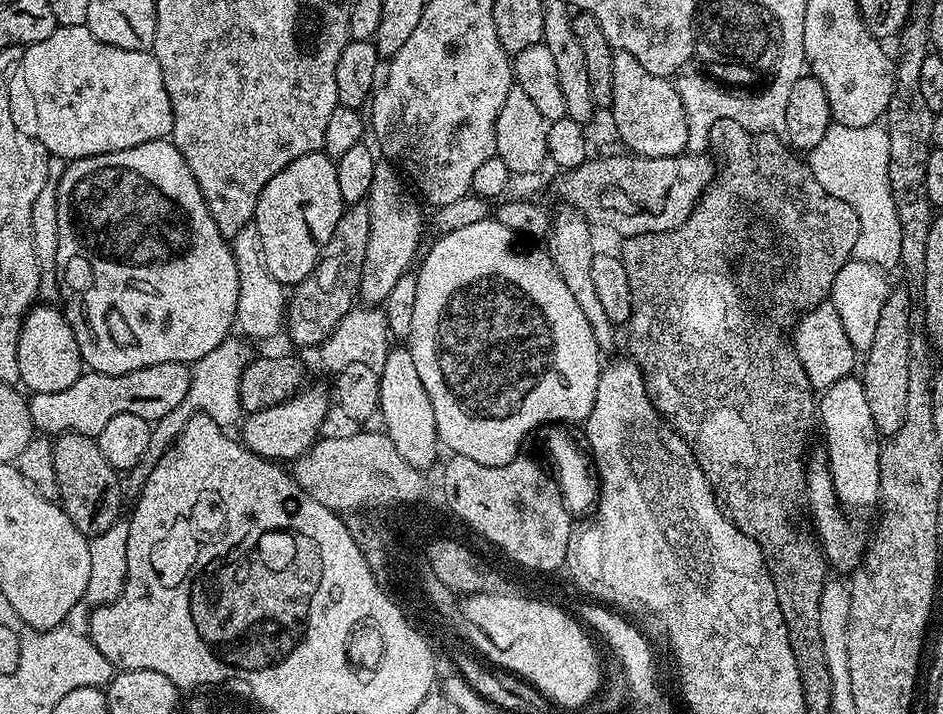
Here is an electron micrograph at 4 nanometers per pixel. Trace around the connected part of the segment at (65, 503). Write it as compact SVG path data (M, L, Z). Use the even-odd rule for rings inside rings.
M64 432L52 440L54 475L58 478L59 505L70 522L86 537L106 534L120 519L120 480L117 469L102 458L95 439L86 434Z

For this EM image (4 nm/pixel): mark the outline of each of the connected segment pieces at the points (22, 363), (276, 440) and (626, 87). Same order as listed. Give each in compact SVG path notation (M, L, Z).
M45 303L31 307L21 326L21 337L18 340L19 383L29 393L58 394L58 390L74 386L85 368L84 359L78 350L78 338L74 338L74 330L63 311Z
M316 384L313 388L305 387L303 390L296 393L291 400L278 406L270 406L262 408L259 412L253 412L243 421L244 436L242 435L242 443L244 447L250 449L254 454L265 456L268 460L277 462L295 462L301 454L308 451L313 444L316 443L321 435L320 427L324 424L324 419L328 416L328 400L330 404L330 392L323 388L322 385Z
M616 52L614 98L610 109L616 132L629 153L637 156L679 156L688 148L688 123L682 98L667 76L650 74L638 58Z

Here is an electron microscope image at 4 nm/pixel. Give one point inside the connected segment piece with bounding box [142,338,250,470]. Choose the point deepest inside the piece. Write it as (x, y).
(214, 390)

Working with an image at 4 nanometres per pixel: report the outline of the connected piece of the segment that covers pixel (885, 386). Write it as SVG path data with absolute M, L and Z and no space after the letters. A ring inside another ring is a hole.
M889 291L886 302L882 306L882 314L878 314L878 327L874 329L874 342L870 342L870 350L863 357L864 373L862 379L866 390L866 399L870 402L870 418L874 418L877 432L885 437L892 436L902 426L902 418L906 418L906 389L909 380L909 351L910 351L910 318L914 300L907 291Z

